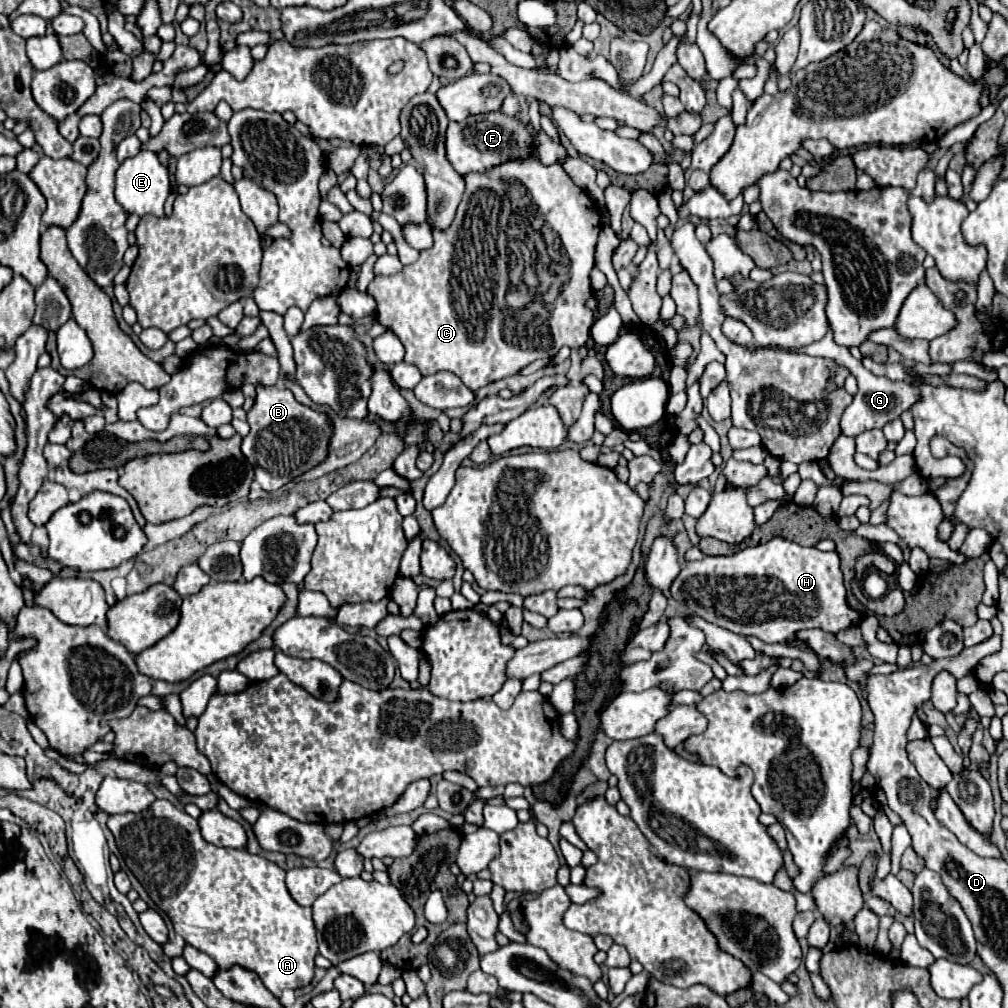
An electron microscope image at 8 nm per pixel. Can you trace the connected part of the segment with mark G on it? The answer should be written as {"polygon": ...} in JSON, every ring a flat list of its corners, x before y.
{"polygon":[[829,327,827,335,807,347,801,347,797,349,799,353,807,353,807,355,817,355,817,357,833,357,837,363,849,367,849,371,857,377,857,385,859,385,859,391,857,395,853,397,853,403,843,411,843,417,841,417,841,433,847,435,847,437,857,437,861,435,863,431,869,431,869,429,875,429,875,427,883,427,885,423,897,419,905,409,911,409,911,405,919,399,919,391,915,387,911,387,911,383,907,381,891,381,887,377,877,377,873,375,871,371,867,371,851,353,847,347,839,347,833,339,833,331]]}

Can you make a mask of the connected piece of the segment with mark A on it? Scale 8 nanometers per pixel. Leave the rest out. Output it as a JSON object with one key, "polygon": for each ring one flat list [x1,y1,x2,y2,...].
{"polygon":[[157,799,141,813,111,815,107,827,117,841,125,865,145,887,153,903,167,913,175,933,181,935,185,943,213,957,221,969,229,969,237,963,255,971,275,997,281,997,283,989,297,989,311,983,315,969,313,959,317,955,311,907,301,907,291,899,285,887,285,871,279,865,251,855,245,849,227,849,207,843,199,833,197,821,167,799]]}

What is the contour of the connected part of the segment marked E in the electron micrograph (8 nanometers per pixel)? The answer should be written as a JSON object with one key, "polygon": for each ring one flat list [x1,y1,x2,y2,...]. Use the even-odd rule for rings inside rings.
{"polygon":[[139,151,139,155,125,159,117,169,117,181,115,181,115,197,121,203,121,207,127,213,135,215,155,215,161,217,165,211,165,199,169,195,169,175,167,167,159,161,159,155,153,151]]}

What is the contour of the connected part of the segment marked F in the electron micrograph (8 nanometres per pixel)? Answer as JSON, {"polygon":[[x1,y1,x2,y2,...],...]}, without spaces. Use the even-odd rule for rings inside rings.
{"polygon":[[501,111,471,115,463,123,455,123,455,121,449,123,447,139,445,139,447,159,451,161,453,169,461,175,467,175,471,171,485,171,507,159,525,157,529,153,533,135,535,135,535,131,531,125,527,125,523,121,513,121,511,117,503,115]]}

